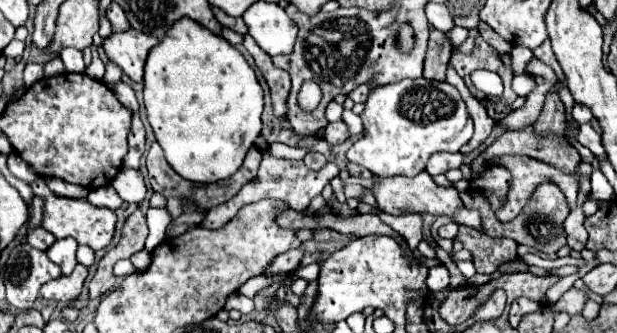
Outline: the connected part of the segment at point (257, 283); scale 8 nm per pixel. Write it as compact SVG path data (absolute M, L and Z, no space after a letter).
M274 275L274 277L252 277L252 279L248 279L240 289L238 289L238 293L242 293L242 295L246 295L246 297L254 297L254 293L256 291L260 291L262 287L266 287L266 285L270 285L270 283L274 283L274 281L282 281L286 275Z

